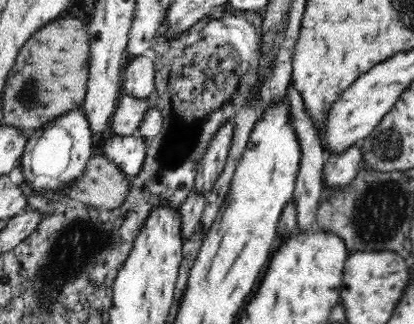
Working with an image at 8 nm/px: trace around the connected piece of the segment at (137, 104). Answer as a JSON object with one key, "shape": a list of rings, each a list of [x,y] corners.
{"shape":[[[152,94],[145,99],[139,99],[130,95],[124,95],[119,100],[110,120],[109,136],[133,136],[137,134],[144,114],[155,106],[156,95]]]}

